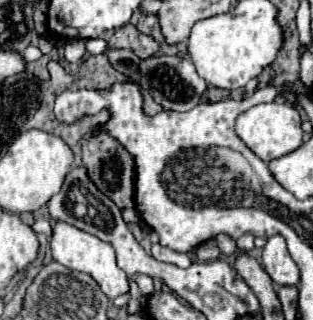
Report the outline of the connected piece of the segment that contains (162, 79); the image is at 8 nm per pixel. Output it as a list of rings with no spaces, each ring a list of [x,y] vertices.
[[[86,39],[86,51],[96,55],[96,53],[106,53],[114,69],[124,73],[130,81],[138,83],[144,91],[150,91],[156,103],[160,103],[164,109],[172,111],[188,111],[200,103],[202,93],[206,91],[206,81],[196,73],[194,65],[190,59],[180,59],[180,57],[166,57],[166,55],[156,55],[148,59],[138,59],[130,49],[108,49],[104,39]]]

